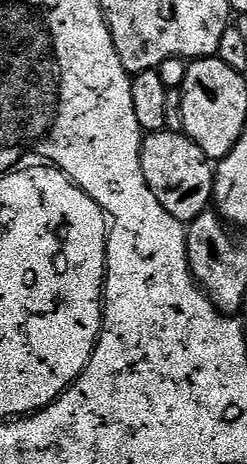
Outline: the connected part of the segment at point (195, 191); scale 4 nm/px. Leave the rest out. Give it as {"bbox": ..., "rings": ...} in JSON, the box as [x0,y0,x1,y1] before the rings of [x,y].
{"bbox":[140,132,213,223],"rings":[[[149,132],[140,146],[142,175],[158,203],[174,215],[174,219],[185,223],[198,219],[198,215],[209,212],[212,205],[213,162],[183,132]]]}

